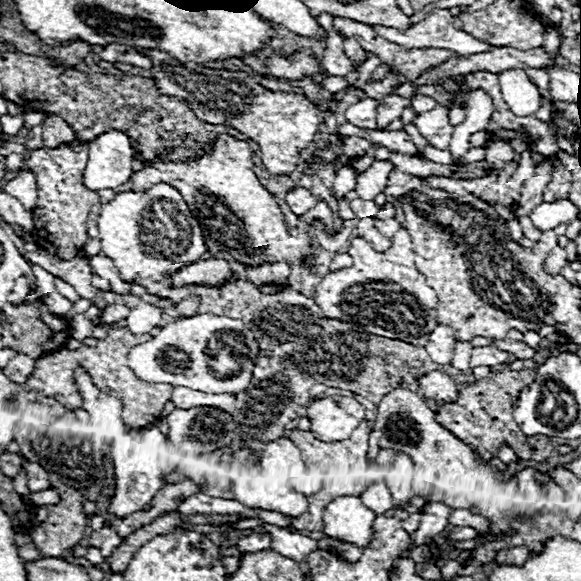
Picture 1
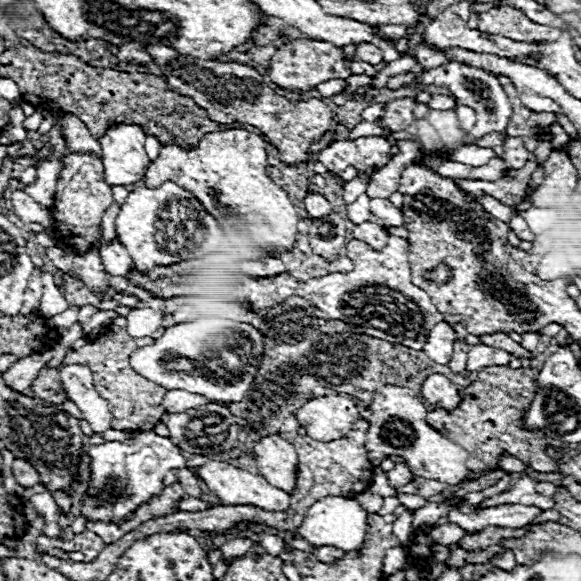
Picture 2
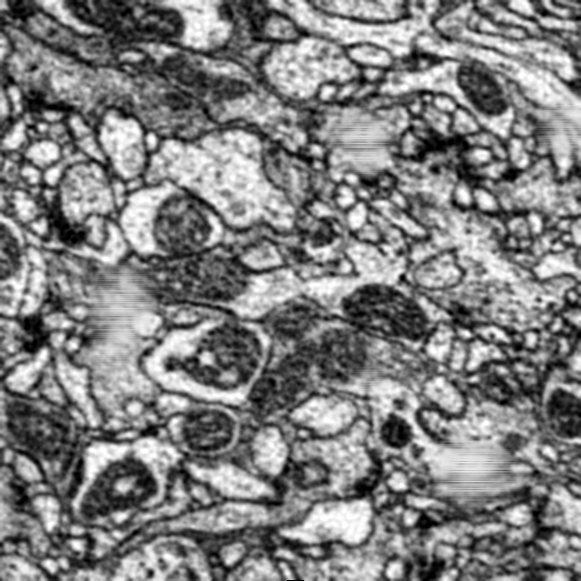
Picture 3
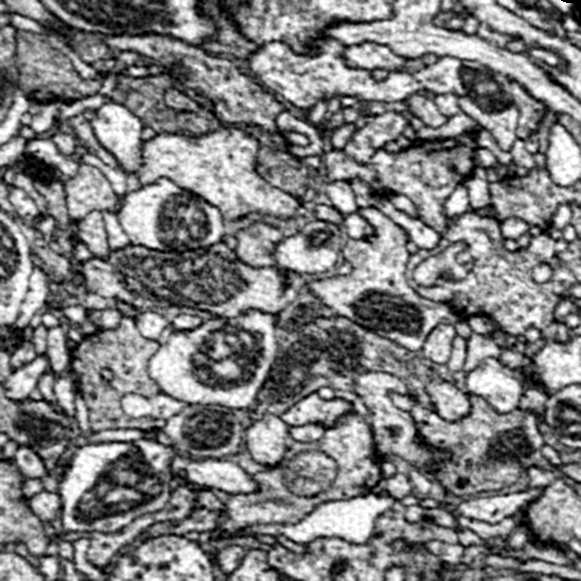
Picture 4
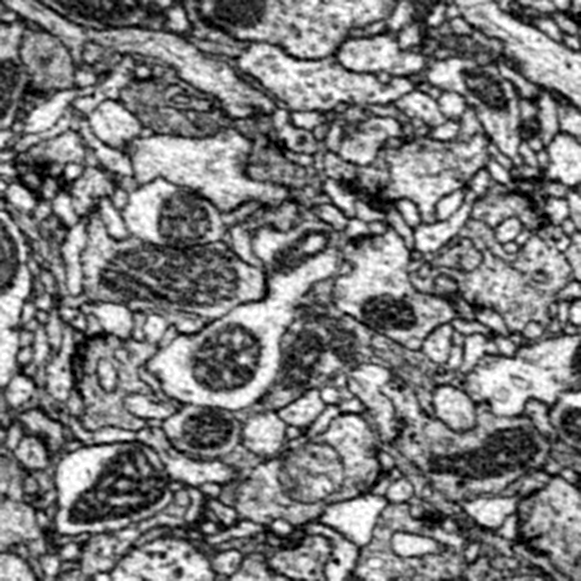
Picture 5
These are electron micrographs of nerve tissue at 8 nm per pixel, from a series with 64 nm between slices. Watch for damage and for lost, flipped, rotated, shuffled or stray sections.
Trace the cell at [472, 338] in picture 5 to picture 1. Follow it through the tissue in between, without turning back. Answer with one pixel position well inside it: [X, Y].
[481, 356]

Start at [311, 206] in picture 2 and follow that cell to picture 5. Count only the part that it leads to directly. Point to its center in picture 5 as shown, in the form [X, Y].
[330, 214]

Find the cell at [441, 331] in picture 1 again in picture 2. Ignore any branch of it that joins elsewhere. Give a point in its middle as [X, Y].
[439, 348]

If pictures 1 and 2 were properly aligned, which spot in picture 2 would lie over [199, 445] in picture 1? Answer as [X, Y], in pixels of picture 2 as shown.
[197, 446]

